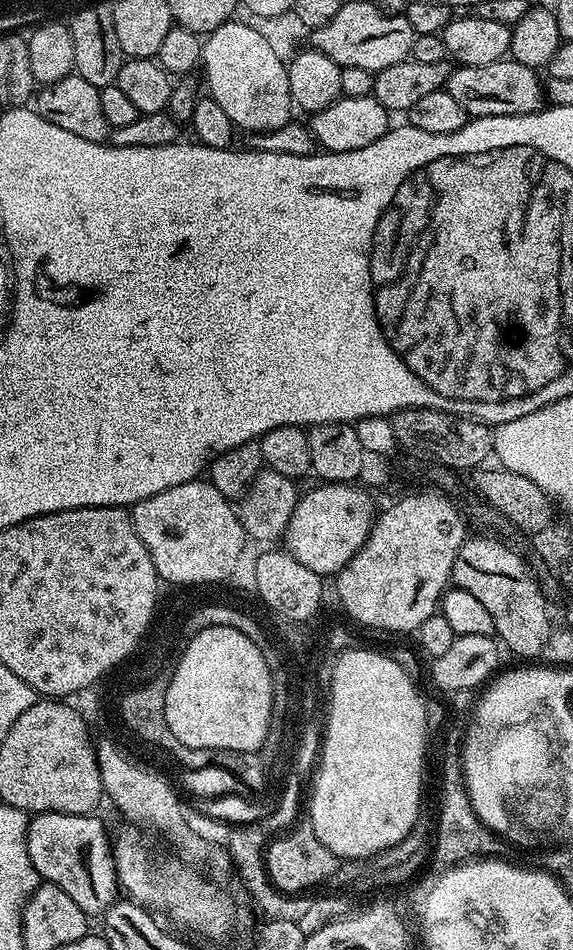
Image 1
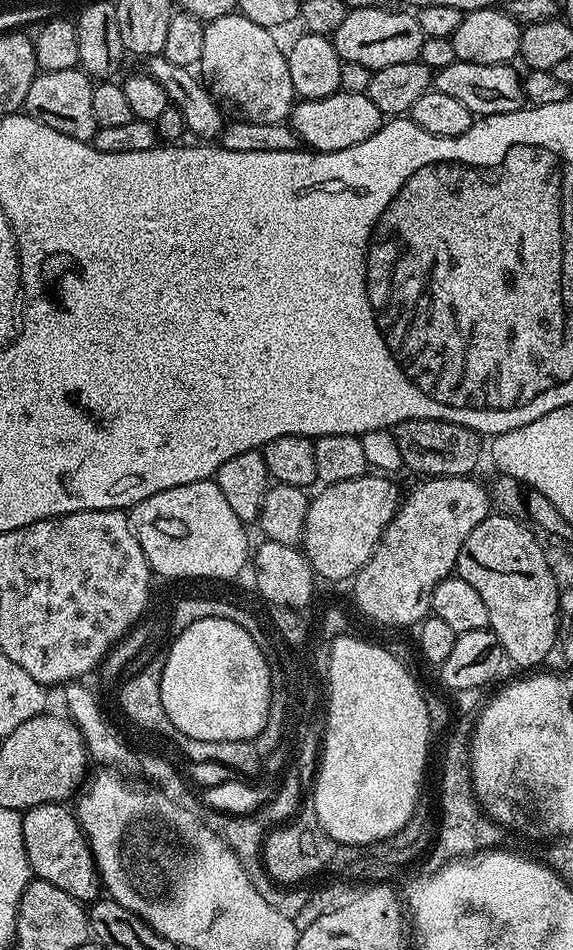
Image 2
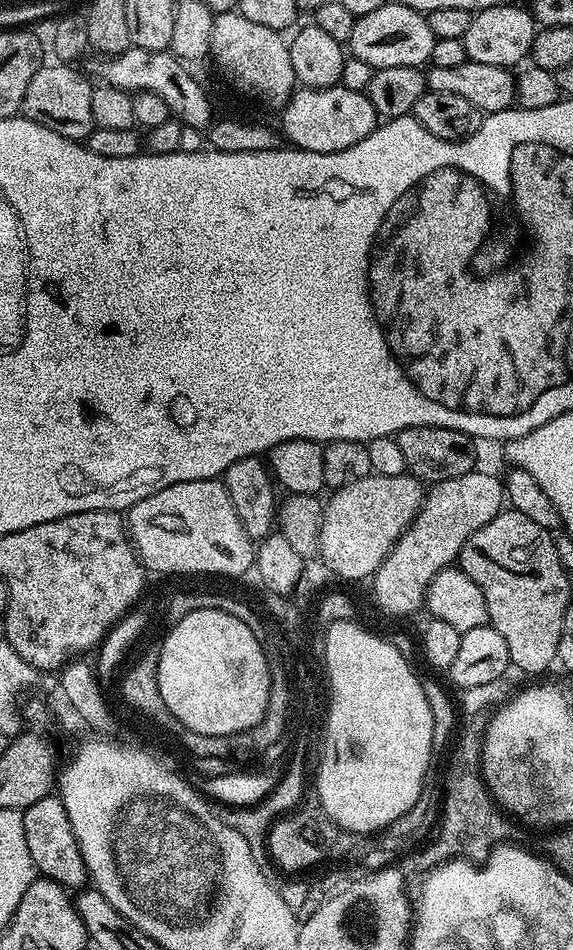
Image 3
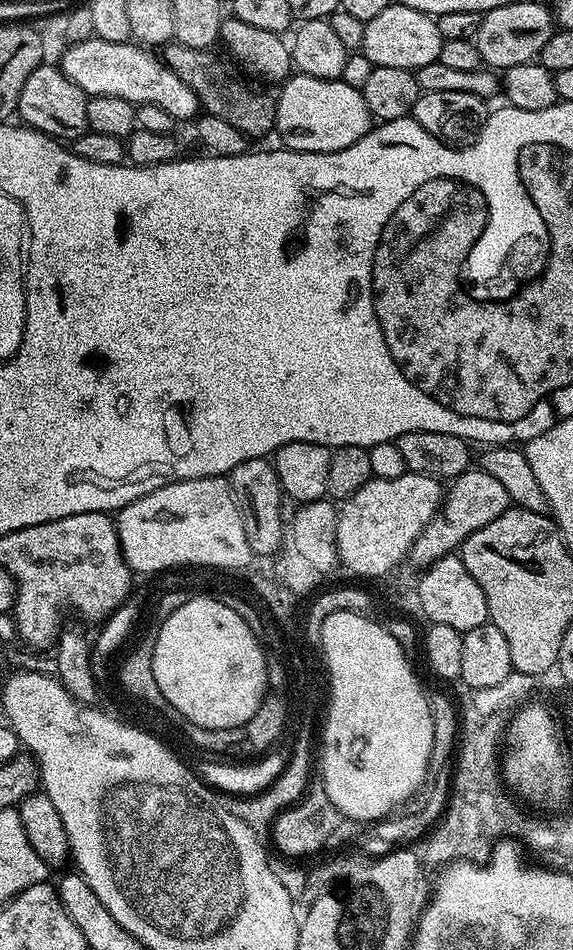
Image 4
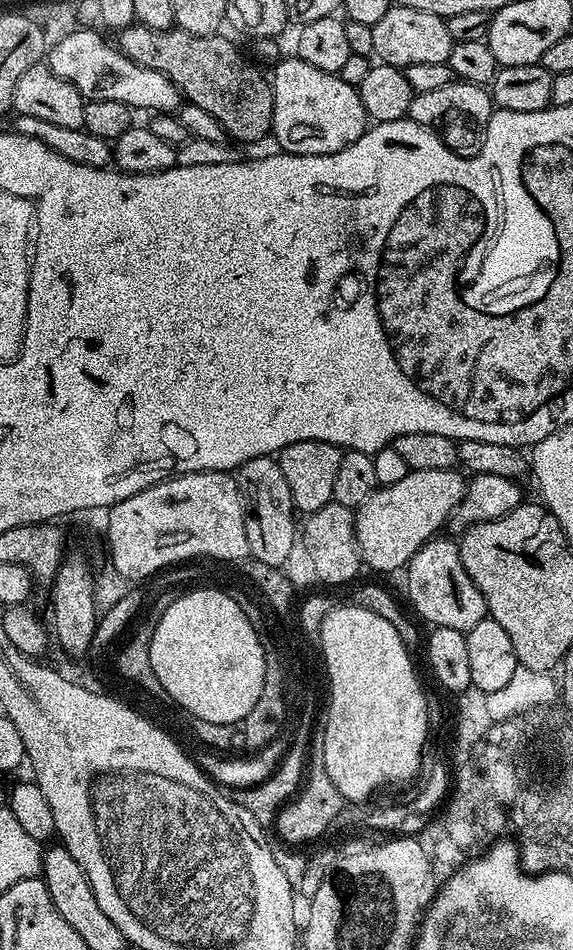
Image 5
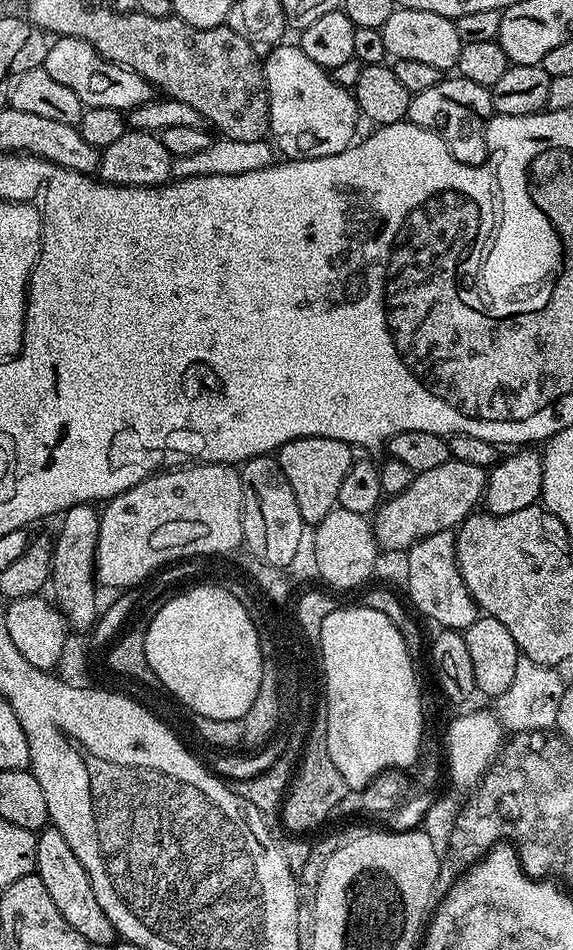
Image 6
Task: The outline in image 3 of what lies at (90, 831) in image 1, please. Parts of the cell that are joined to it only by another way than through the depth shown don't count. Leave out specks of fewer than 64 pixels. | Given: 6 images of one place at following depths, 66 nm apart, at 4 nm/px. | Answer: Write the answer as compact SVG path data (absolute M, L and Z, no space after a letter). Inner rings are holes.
M59 795L38 798L34 806L23 809L23 814L26 846L30 850L30 858L34 858L37 873L41 877L58 882L63 888L83 889L89 883L86 862L82 858L80 844L74 838L70 818L66 818L66 806L62 806Z

